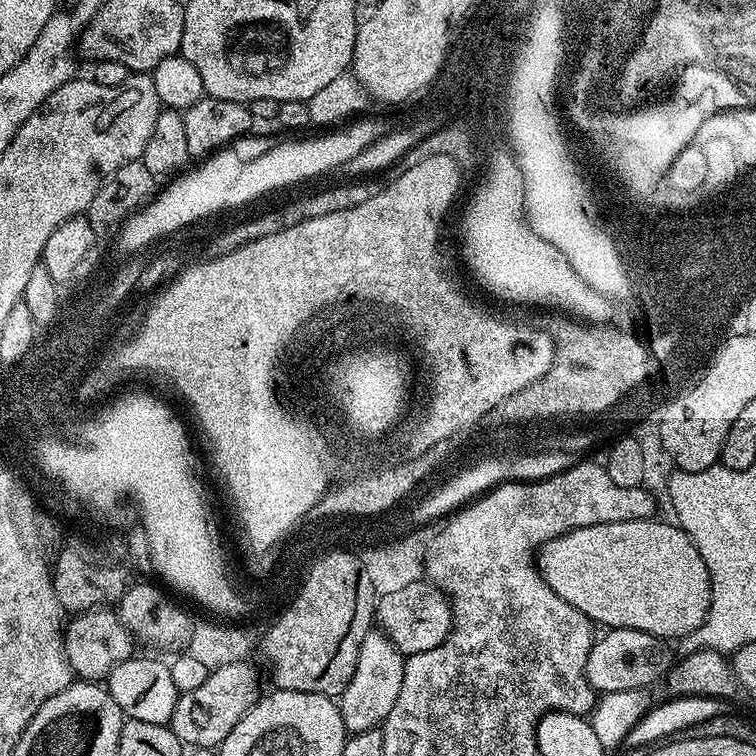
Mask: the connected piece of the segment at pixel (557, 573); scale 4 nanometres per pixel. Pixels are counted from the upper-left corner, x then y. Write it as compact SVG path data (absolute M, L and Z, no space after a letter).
M658 518L614 524L595 524L559 536L538 553L538 567L544 581L570 606L574 606L605 629L642 630L661 638L681 638L698 630L710 610L712 579L694 542L675 523L662 524Z

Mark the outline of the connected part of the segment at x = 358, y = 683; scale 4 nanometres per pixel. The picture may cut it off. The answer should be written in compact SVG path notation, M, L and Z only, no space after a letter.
M373 630L366 634L362 650L358 654L358 662L354 666L354 674L346 690L338 697L345 733L365 732L383 725L390 710L394 710L394 702L398 702L405 659L405 656L384 637L383 632Z

